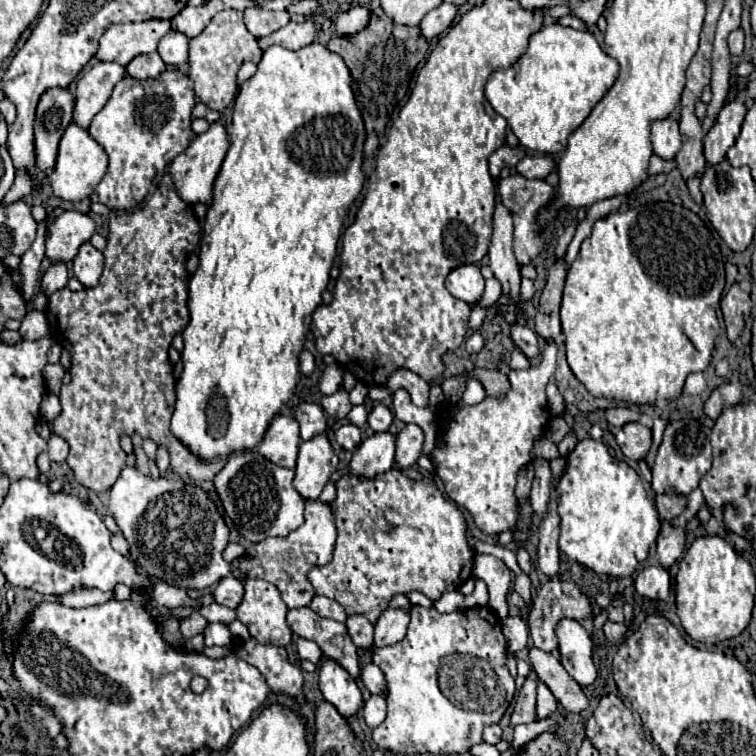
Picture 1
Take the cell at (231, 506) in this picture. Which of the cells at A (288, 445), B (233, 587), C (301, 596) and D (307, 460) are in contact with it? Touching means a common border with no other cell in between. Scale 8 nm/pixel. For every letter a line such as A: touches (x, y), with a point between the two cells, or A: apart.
A: touches (273, 462)
B: apart
C: touches (289, 532)
D: touches (296, 488)

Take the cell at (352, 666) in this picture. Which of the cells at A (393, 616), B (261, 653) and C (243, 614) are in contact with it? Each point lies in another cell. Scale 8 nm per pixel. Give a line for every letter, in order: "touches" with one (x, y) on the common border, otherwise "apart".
A: apart
B: apart
C: touches (288, 624)

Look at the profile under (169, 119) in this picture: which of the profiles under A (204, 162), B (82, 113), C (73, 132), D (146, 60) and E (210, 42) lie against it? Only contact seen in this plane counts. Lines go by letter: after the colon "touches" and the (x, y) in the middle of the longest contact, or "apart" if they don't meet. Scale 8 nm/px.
A: touches (180, 153)
B: touches (106, 101)
C: touches (105, 155)
D: touches (147, 78)
E: touches (193, 86)

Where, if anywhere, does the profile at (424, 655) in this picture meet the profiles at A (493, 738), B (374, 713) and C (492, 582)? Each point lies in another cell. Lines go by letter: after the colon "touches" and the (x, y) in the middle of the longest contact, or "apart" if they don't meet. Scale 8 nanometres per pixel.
A: touches (484, 727)
B: touches (385, 714)
C: touches (494, 614)

